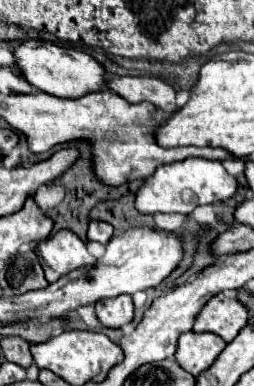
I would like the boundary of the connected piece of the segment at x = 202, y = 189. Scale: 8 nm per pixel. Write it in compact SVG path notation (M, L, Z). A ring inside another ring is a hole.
M191 157L185 161L161 165L135 193L135 207L141 213L181 213L189 215L199 205L211 205L217 201L227 201L235 195L237 181L223 169L219 161Z

